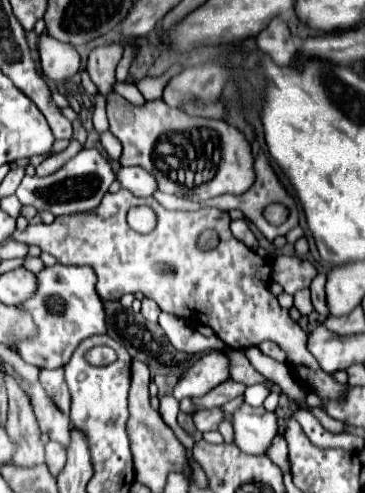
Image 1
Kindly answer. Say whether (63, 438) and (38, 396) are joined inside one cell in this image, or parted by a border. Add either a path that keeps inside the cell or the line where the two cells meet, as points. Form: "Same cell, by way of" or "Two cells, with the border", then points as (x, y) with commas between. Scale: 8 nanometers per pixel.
Same cell, by way of (54, 424)

